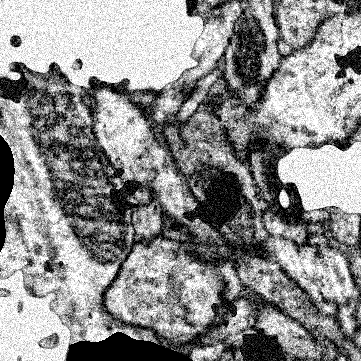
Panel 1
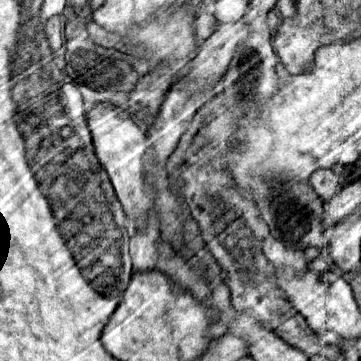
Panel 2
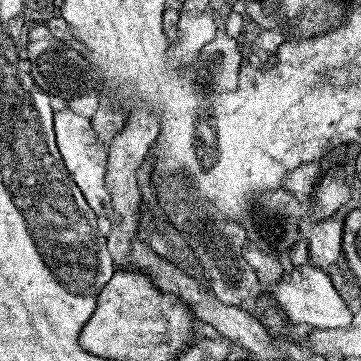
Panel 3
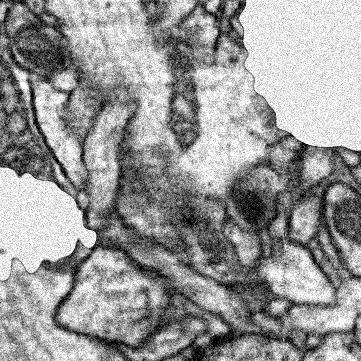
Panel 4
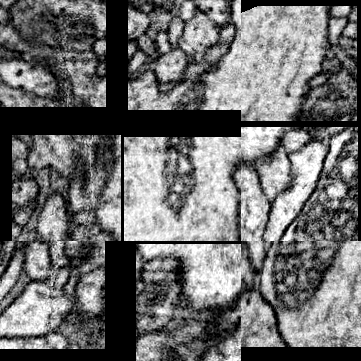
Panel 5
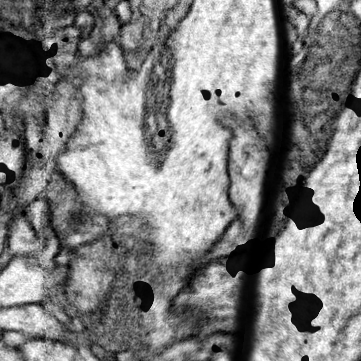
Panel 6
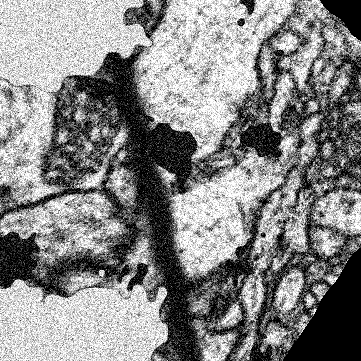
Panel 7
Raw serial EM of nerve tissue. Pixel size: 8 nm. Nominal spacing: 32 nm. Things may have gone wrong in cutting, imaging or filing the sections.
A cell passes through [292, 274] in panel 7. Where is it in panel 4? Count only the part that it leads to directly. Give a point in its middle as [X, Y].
[315, 164]

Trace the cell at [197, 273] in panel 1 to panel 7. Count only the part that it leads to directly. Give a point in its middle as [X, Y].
[61, 227]

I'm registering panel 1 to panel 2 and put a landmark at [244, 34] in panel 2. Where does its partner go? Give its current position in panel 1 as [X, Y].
[247, 7]

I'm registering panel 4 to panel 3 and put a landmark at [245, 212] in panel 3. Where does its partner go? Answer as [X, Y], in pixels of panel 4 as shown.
[225, 187]

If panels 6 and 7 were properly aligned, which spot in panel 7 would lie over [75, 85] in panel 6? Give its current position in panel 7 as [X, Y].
[288, 188]

